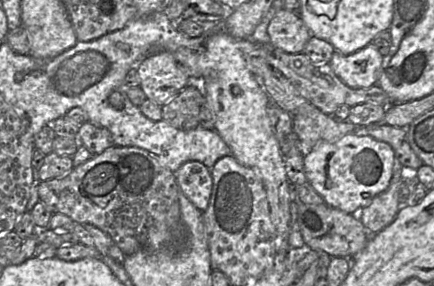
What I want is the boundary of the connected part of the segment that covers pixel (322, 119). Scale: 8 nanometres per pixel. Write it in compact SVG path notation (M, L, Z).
M307 102L292 114L293 130L301 142L303 156L320 141L334 141L363 127L347 120L338 120L322 112L313 104Z

